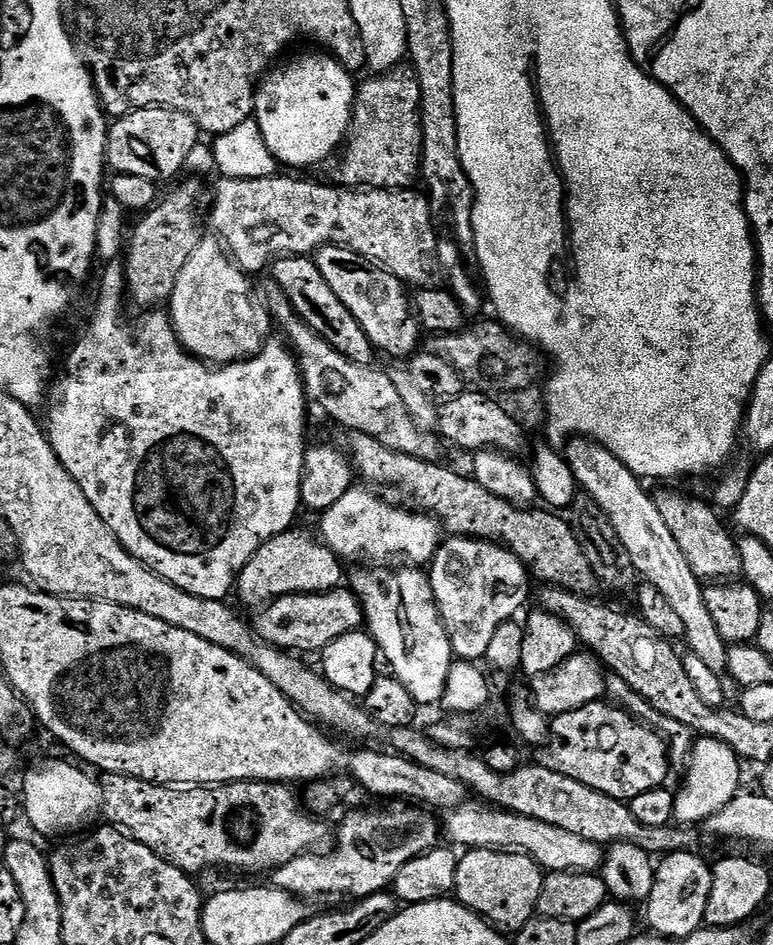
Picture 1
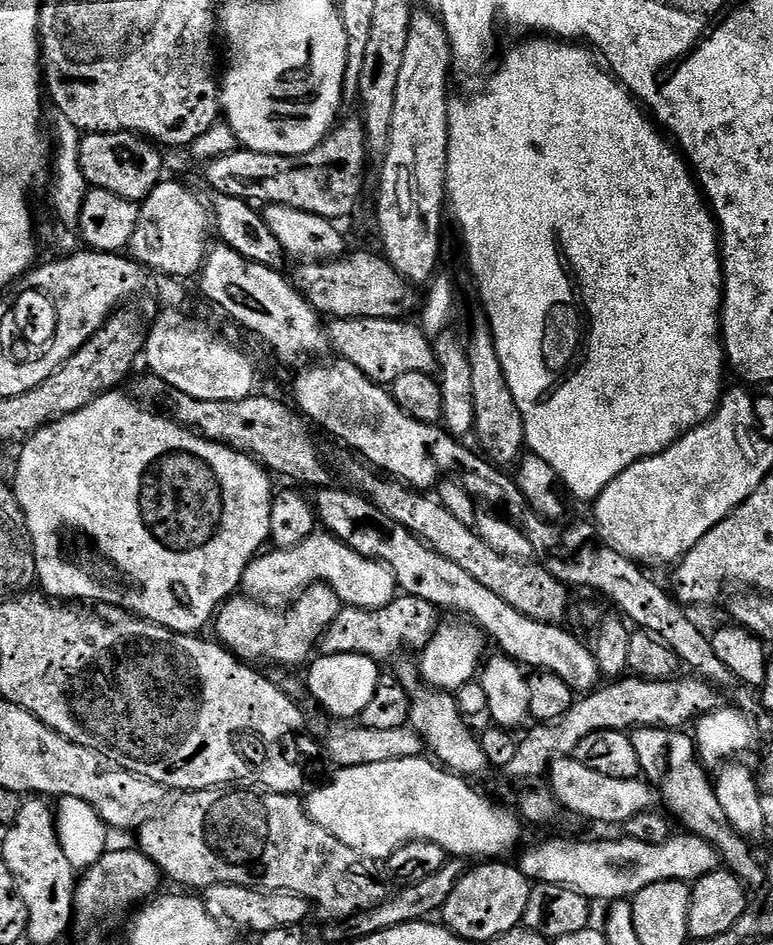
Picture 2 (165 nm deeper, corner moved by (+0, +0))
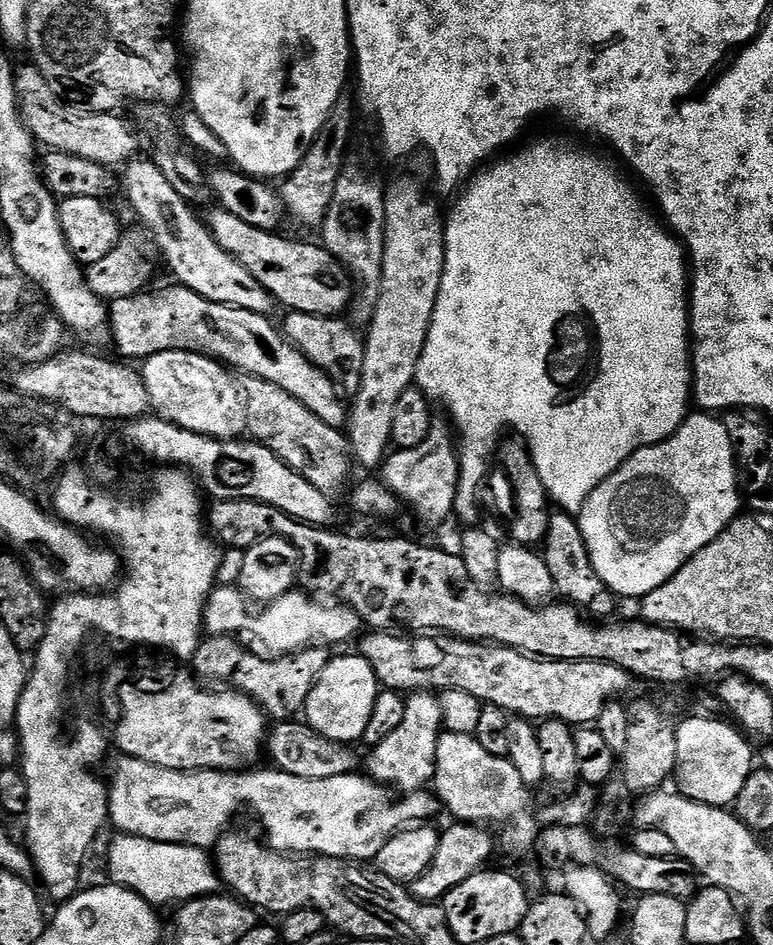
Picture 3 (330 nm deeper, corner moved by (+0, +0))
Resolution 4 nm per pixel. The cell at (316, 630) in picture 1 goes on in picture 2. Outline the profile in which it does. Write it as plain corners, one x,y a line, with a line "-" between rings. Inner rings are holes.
407,594
397,595
381,608
341,607
338,618
326,629
318,645
319,655
362,654
377,662
392,660
407,648
422,650
442,623
436,605

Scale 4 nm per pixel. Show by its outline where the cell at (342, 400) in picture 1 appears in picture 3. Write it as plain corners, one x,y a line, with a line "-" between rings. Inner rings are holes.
137,158
123,165
124,196
136,216
148,227
150,235
156,239
164,260
170,271
176,275
177,285
194,290
202,298
210,302
218,302
235,308
245,308
265,314
274,308
272,295
264,289
214,238
208,233
207,223
195,216
193,205
188,204
174,191
174,186
166,182
166,174
158,170
156,161
151,158

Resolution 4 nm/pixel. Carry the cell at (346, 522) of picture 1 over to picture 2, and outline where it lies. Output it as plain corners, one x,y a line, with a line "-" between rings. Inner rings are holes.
324,530
313,532
293,548
277,548
257,555
246,566
242,588
249,597
261,602
287,601
299,596
312,584
329,584
338,594
341,605
350,608
381,608
398,595
396,575
388,565
378,560
368,560

